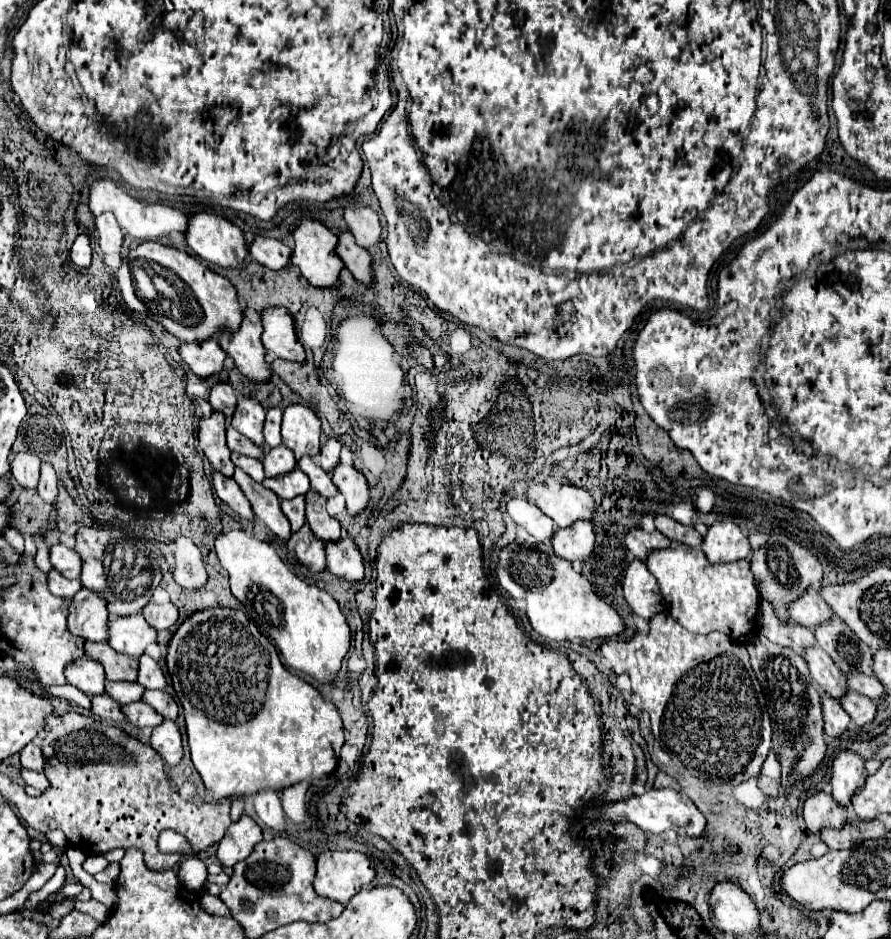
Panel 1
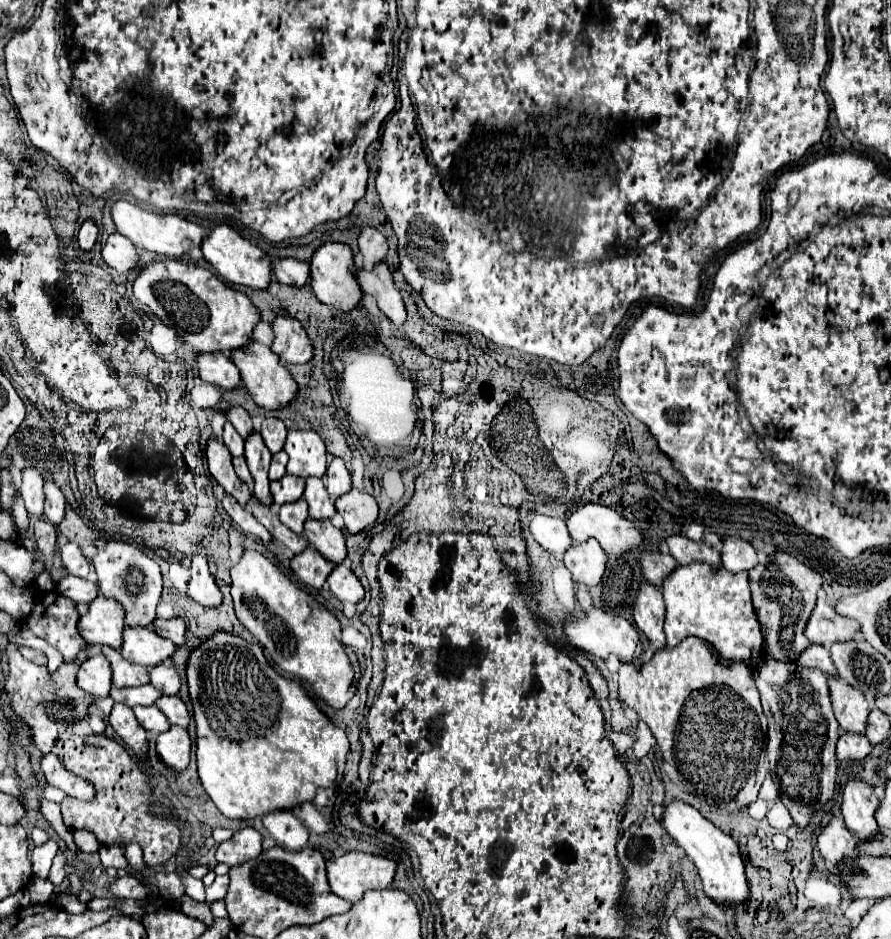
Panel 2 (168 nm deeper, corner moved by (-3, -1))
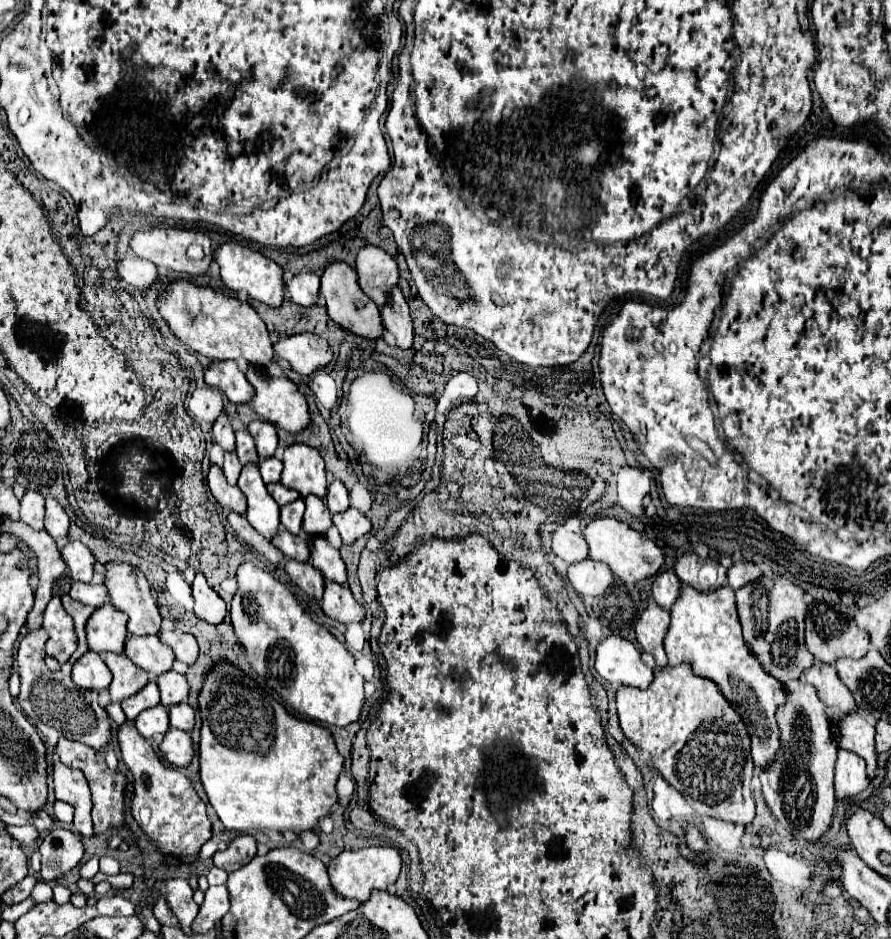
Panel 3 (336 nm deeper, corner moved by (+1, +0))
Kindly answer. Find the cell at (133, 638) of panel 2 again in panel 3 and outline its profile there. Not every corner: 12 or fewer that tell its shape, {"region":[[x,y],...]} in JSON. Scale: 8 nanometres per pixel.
{"region":[[158,636],[126,640],[124,654],[150,676],[172,670],[174,652]]}

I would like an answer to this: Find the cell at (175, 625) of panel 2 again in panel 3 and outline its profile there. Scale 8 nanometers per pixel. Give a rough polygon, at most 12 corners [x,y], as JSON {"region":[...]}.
{"region":[[160,632],[176,660],[192,666],[198,644],[192,634]]}

